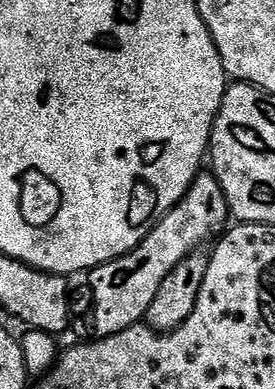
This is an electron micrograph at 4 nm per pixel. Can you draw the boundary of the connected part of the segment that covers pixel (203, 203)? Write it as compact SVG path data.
M200 172L185 196L156 223L151 234L138 247L101 267L90 270L91 293L95 296L94 336L96 338L112 337L129 327L140 324L146 318L149 303L153 303L153 295L157 295L157 287L161 287L165 275L169 275L169 271L173 271L173 267L177 267L181 259L185 259L190 253L202 250L206 241L214 242L228 228L228 225L229 210L221 183L215 178L214 172Z

